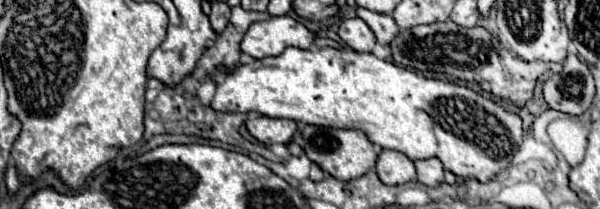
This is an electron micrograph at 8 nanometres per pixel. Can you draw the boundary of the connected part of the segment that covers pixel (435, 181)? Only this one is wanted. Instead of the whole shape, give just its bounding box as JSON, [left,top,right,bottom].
[416,158,444,188]

